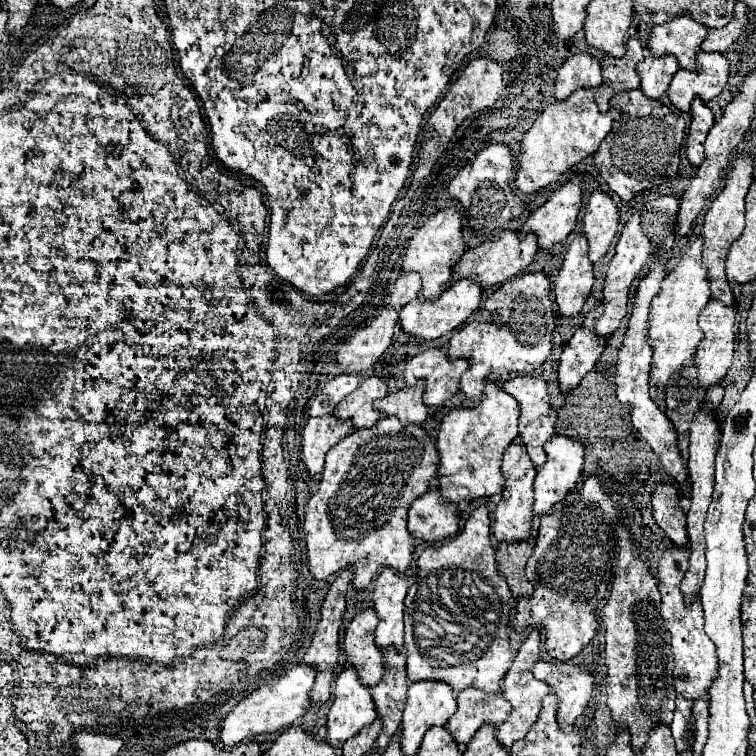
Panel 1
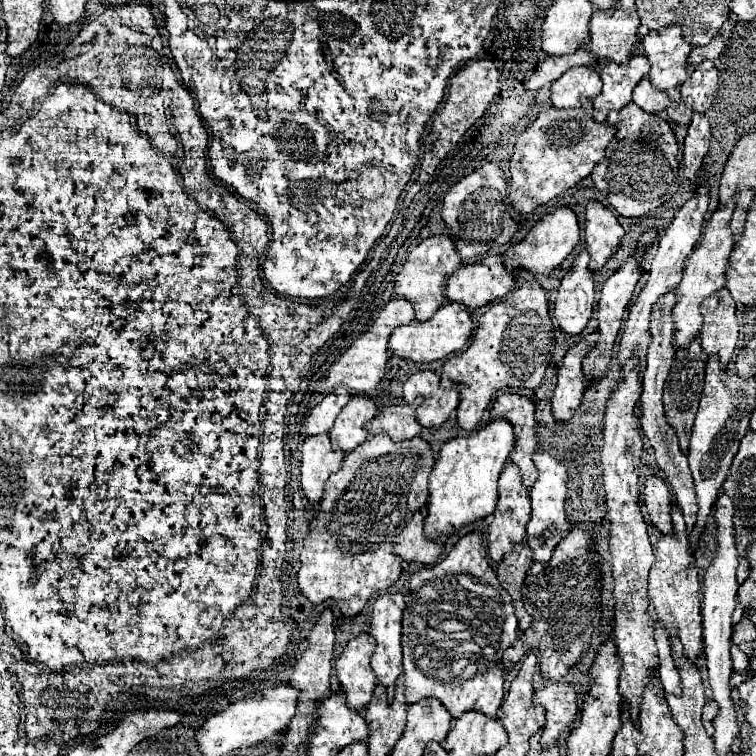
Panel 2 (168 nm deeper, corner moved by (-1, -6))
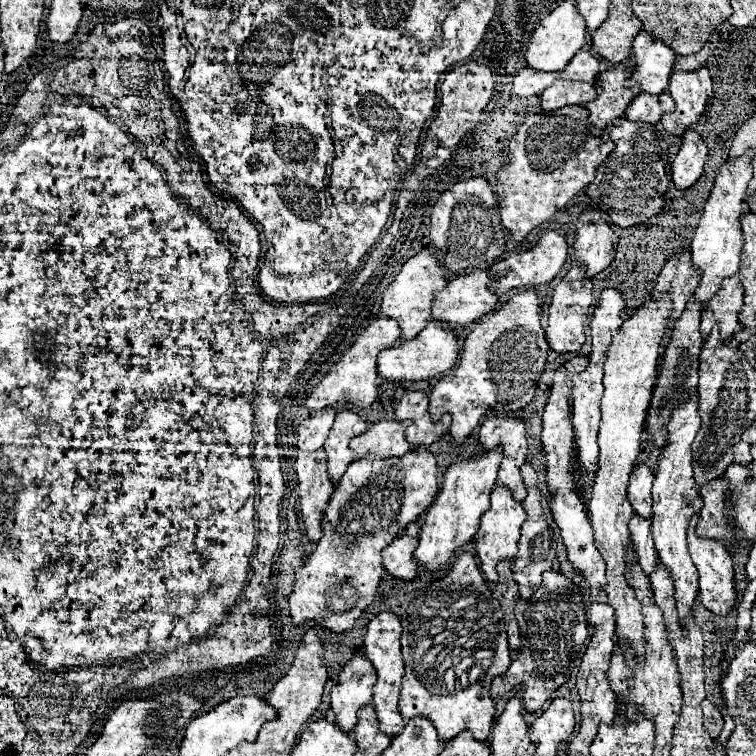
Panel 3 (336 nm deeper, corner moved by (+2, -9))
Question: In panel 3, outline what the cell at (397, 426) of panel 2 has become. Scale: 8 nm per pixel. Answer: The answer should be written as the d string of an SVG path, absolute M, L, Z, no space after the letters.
M382 420L370 426L368 432L356 436L350 442L350 450L354 452L354 458L360 460L368 454L374 454L378 458L394 458L404 456L410 450L410 444L404 438L404 430L408 424L400 424L394 420Z

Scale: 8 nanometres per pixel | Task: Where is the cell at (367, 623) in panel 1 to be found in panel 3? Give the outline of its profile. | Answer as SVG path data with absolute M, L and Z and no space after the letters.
M360 654L342 668L330 692L330 708L334 712L334 722L344 732L352 732L356 726L356 712L372 702L374 684L376 670L366 656Z

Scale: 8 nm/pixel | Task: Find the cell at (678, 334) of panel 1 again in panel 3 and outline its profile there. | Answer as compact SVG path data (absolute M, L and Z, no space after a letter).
M746 150L740 158L728 160L720 166L714 188L704 204L704 212L700 218L698 228L694 230L694 240L692 240L692 262L694 266L702 272L700 284L696 288L696 298L706 304L722 286L722 280L738 272L740 264L740 254L742 254L742 228L740 228L740 216L744 214L744 198L746 198L746 188L748 182L752 180L752 156L754 150Z

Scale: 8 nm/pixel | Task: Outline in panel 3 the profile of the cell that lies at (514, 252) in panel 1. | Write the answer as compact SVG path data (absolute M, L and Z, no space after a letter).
M474 270L448 282L432 302L432 318L446 322L450 328L462 328L480 320L498 302L498 296L488 290L488 284L490 276L484 270Z

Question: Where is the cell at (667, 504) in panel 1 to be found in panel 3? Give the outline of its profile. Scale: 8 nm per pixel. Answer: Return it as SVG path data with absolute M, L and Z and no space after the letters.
M636 464L632 468L632 478L628 482L628 502L644 518L652 516L652 496L650 496L652 480L654 472L646 464Z

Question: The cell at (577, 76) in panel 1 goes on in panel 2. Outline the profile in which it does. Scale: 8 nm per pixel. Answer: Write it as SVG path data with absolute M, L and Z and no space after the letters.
M571 67L551 85L551 103L555 107L581 105L581 97L595 99L601 93L603 81L593 67Z

